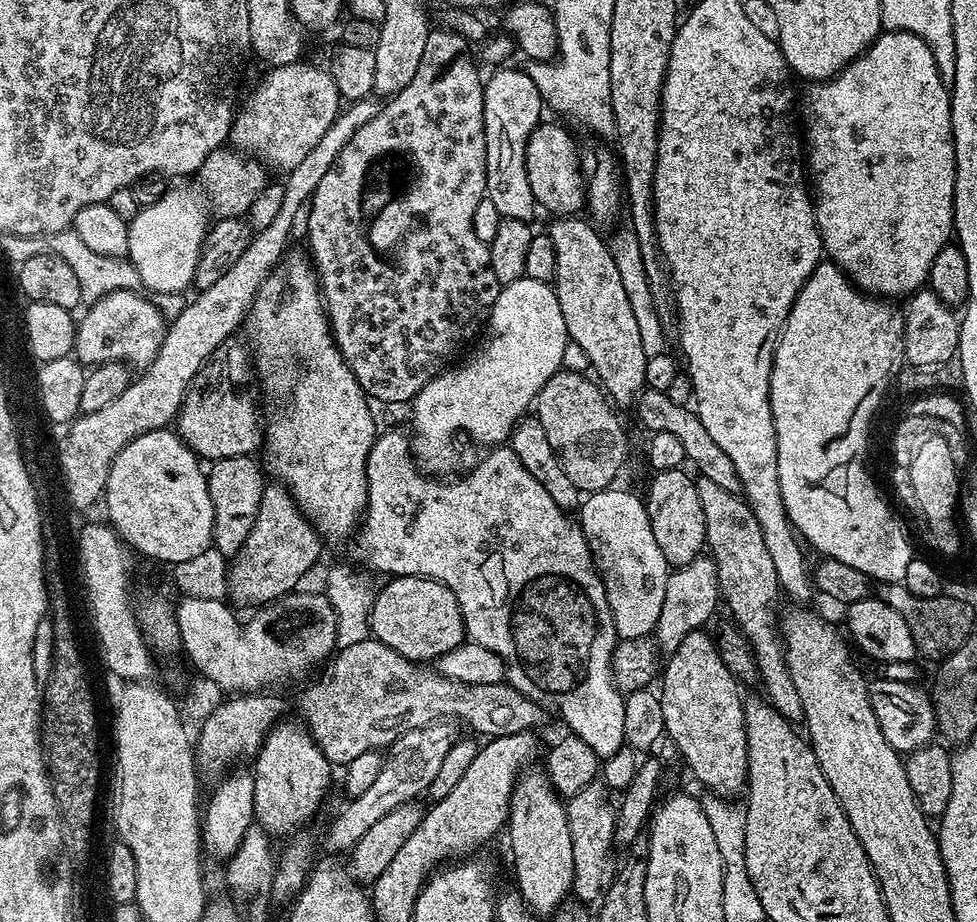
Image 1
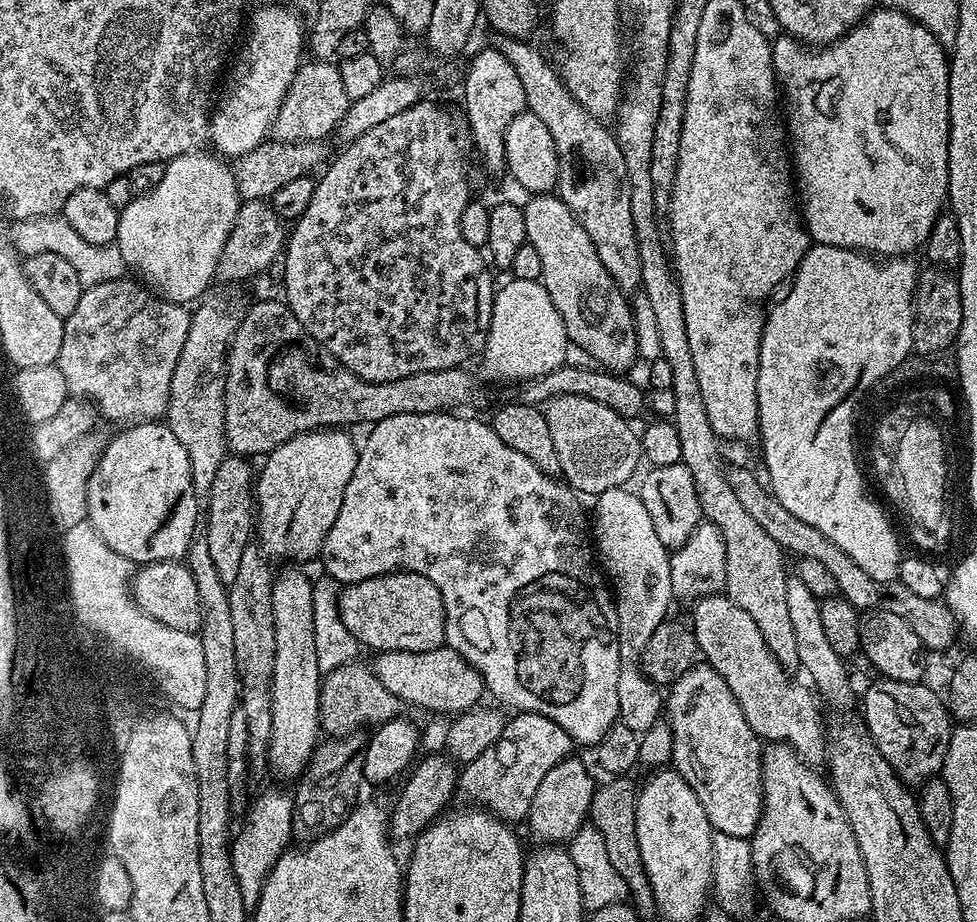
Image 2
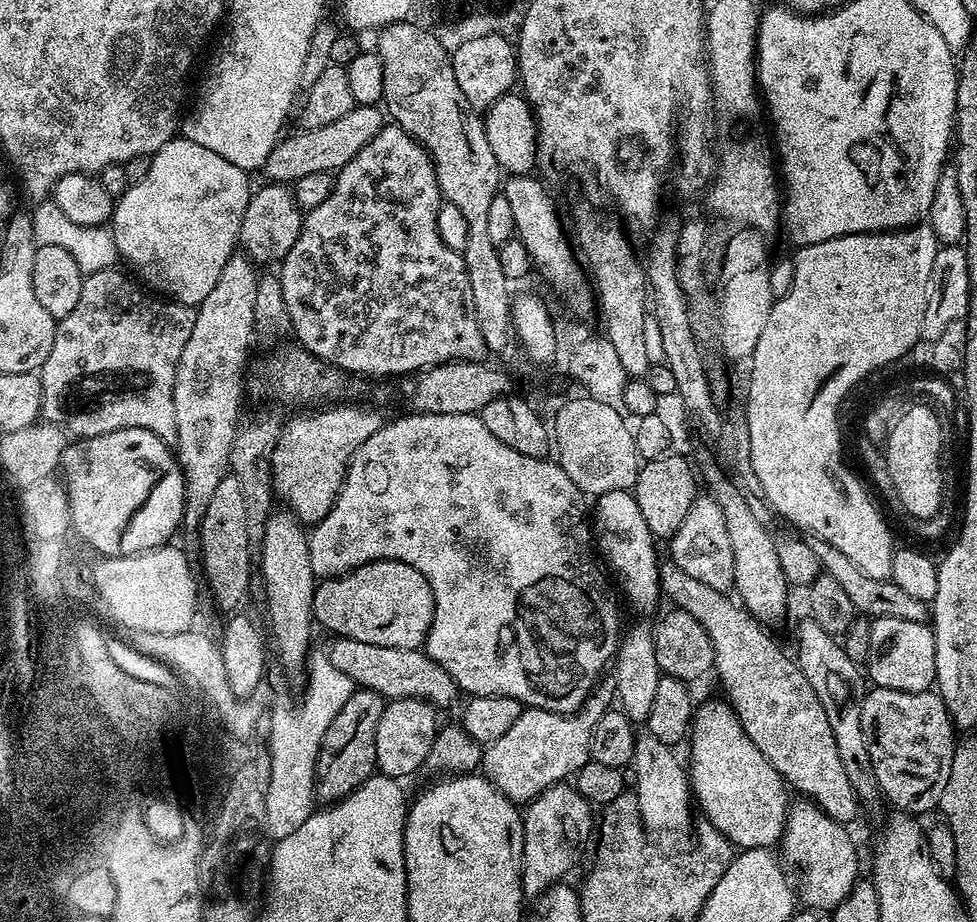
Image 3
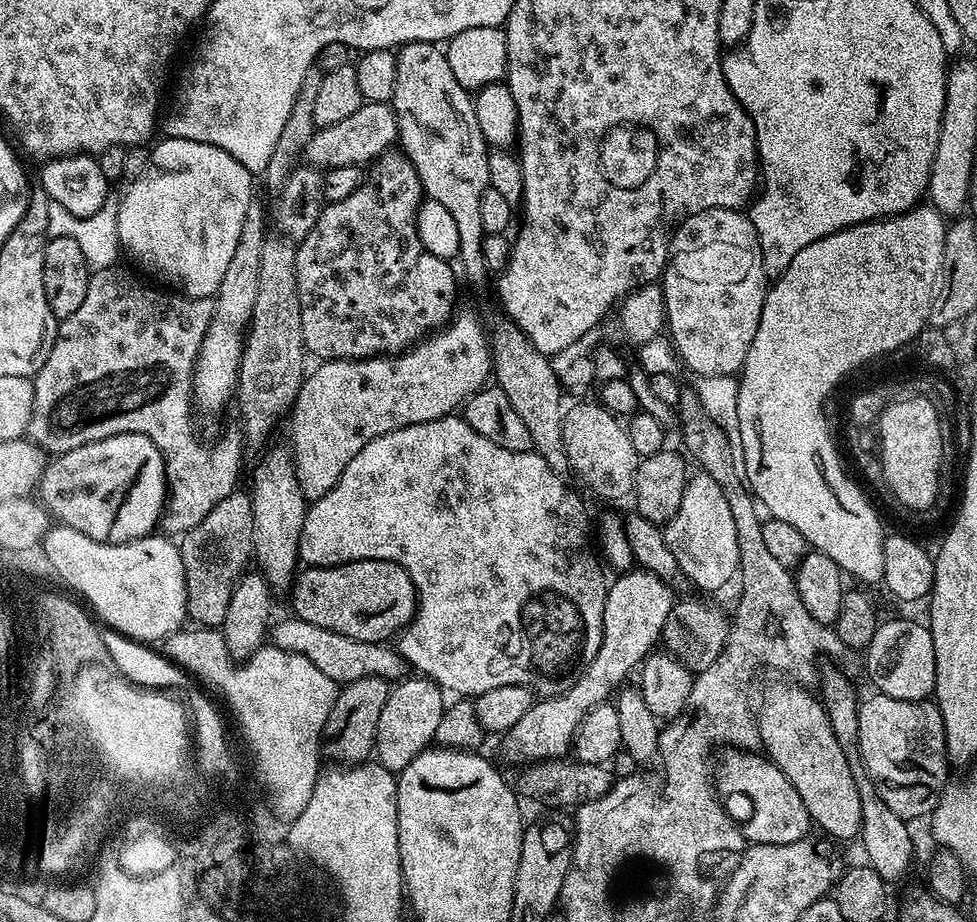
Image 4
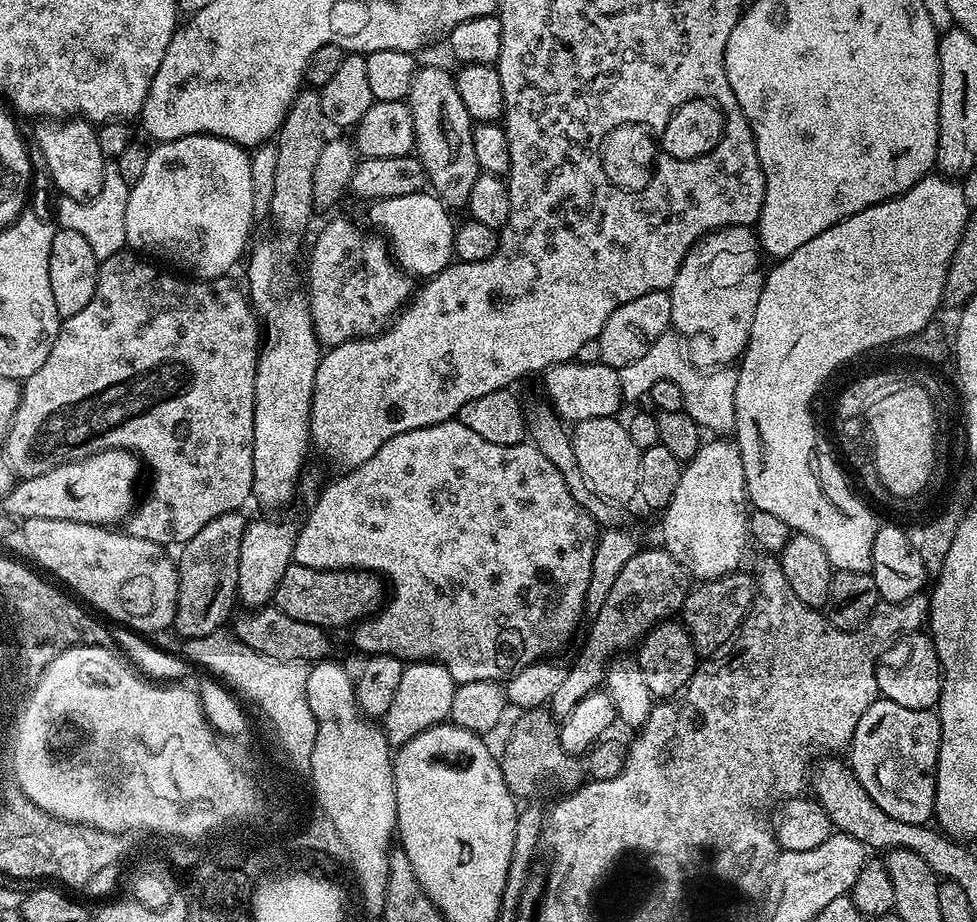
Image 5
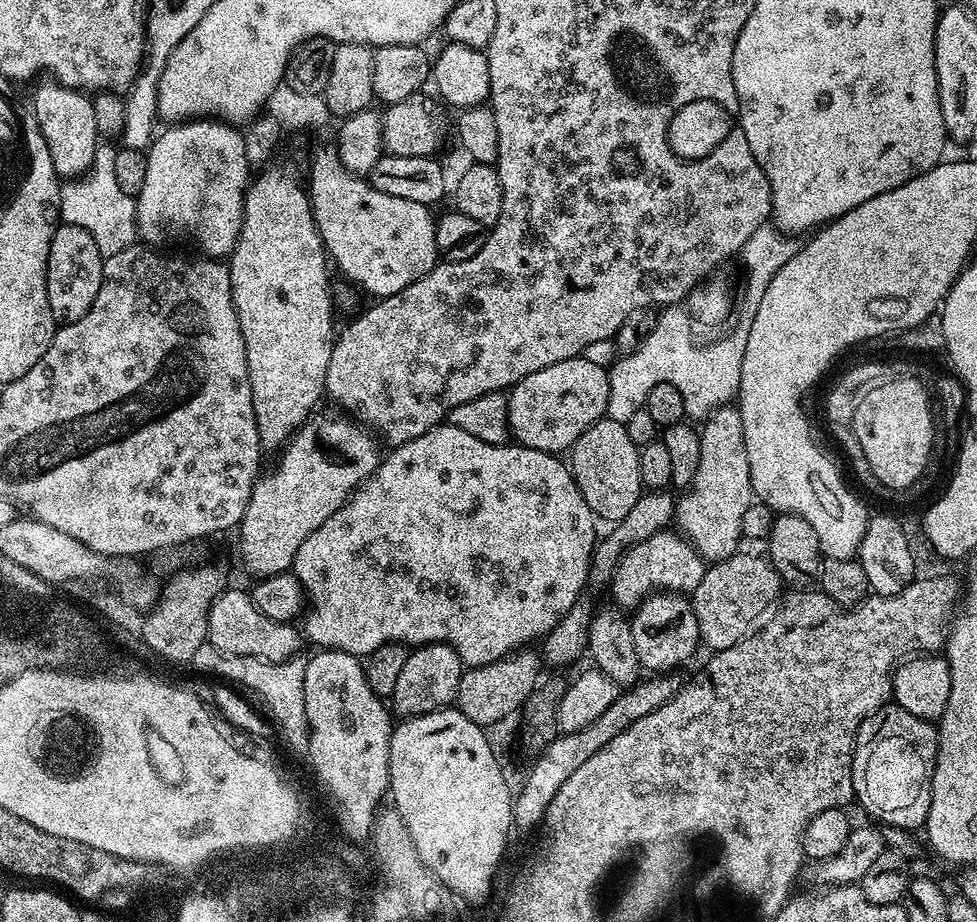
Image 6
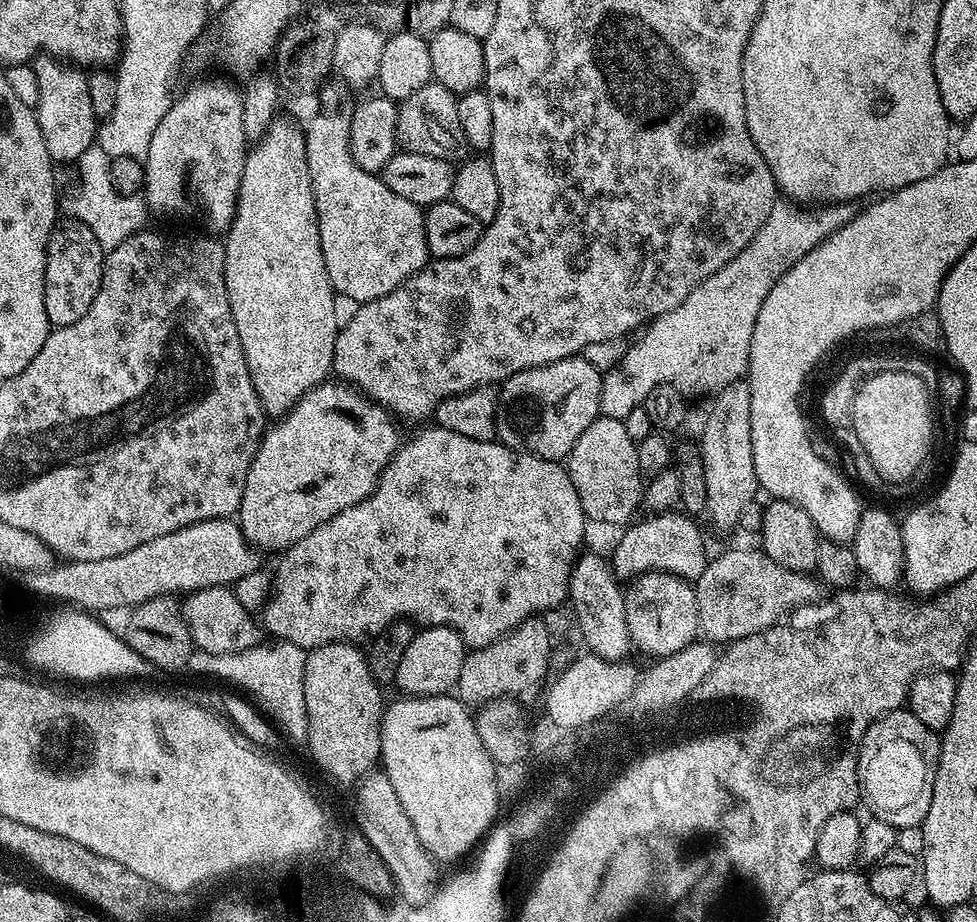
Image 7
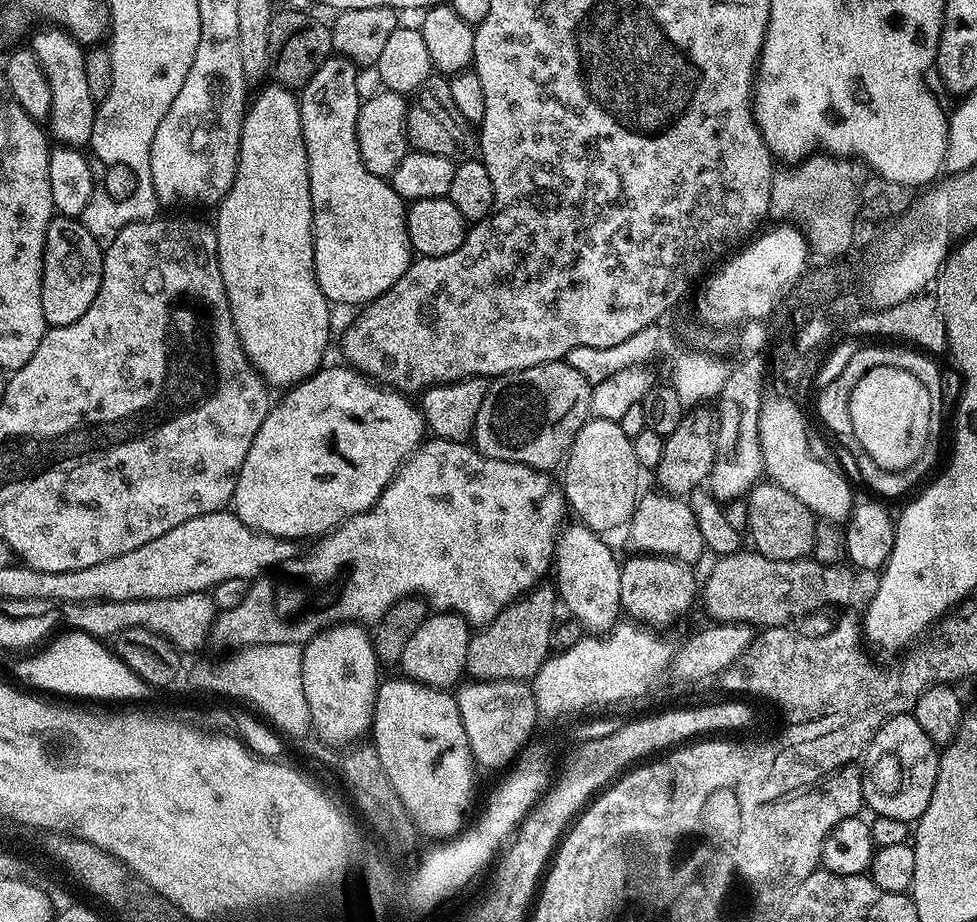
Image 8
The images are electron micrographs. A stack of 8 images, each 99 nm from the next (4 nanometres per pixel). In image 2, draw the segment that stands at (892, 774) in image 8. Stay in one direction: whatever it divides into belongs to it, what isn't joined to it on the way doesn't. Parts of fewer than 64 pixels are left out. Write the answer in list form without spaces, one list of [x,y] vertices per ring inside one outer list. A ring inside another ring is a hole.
[[[887,678],[877,681],[877,684],[869,683],[862,695],[862,719],[882,758],[886,758],[897,776],[909,786],[919,786],[929,778],[939,777],[954,731],[954,721],[945,697],[927,688],[924,682],[911,684]]]

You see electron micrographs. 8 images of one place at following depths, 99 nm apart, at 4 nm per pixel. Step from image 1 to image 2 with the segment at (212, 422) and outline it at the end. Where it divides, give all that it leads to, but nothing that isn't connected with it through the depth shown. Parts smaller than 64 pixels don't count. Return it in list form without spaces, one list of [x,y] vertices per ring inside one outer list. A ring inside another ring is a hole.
[[[283,299],[277,300],[260,300],[257,304],[252,304],[248,308],[248,313],[239,317],[236,325],[236,332],[232,336],[232,343],[228,346],[228,363],[224,373],[224,436],[228,439],[228,452],[245,458],[263,458],[268,453],[273,452],[278,446],[282,446],[282,442],[286,442],[290,438],[294,438],[299,432],[315,432],[325,428],[340,428],[341,426],[352,426],[348,424],[364,424],[363,426],[371,426],[377,424],[379,420],[385,420],[391,416],[398,414],[430,414],[431,412],[447,412],[460,410],[463,404],[468,404],[476,395],[479,394],[480,388],[476,385],[474,377],[468,373],[467,367],[447,368],[446,370],[430,370],[422,374],[412,374],[406,378],[398,378],[394,382],[366,382],[362,378],[358,378],[358,374],[354,374],[346,366],[342,366],[342,362],[338,362],[338,358],[334,358],[334,354],[330,354],[310,333],[302,326],[302,322],[298,322],[298,318],[294,318],[292,311],[288,309],[287,303]]]

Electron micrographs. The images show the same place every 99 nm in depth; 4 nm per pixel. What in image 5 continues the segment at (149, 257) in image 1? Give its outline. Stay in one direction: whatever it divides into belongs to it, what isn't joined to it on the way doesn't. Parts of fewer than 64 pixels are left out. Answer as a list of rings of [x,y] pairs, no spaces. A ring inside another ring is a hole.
[[[183,136],[157,143],[155,147],[148,153],[142,178],[128,190],[127,247],[137,254],[157,256],[152,257],[157,261],[169,260],[181,268],[177,268],[181,273],[197,280],[228,276],[239,260],[241,263],[249,247],[248,235],[254,223],[254,186],[250,182],[249,153],[240,145],[217,136]]]

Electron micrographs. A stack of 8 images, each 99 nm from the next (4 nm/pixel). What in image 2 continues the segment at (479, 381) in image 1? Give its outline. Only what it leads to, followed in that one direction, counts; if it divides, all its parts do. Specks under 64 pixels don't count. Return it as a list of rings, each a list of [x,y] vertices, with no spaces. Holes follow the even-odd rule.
[[[509,279],[509,284],[504,284],[495,289],[492,298],[492,321],[488,327],[488,341],[484,343],[484,351],[482,353],[482,361],[484,360],[484,368],[496,380],[516,380],[515,382],[523,382],[525,380],[533,380],[542,374],[550,374],[556,368],[561,368],[569,359],[568,348],[570,349],[570,341],[566,334],[566,326],[562,326],[562,314],[558,314],[558,310],[554,310],[554,302],[550,302],[550,294],[546,294],[543,283],[540,280],[518,280]]]

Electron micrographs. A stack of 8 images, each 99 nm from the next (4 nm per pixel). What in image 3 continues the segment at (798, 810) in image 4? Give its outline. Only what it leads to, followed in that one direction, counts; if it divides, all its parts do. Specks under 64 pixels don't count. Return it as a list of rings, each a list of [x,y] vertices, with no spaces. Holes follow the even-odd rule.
[[[724,702],[704,704],[701,708],[699,705],[692,717],[687,744],[686,771],[690,777],[690,791],[699,811],[700,808],[704,811],[703,819],[712,823],[737,849],[771,849],[779,845],[780,835],[784,832],[784,824],[788,820],[789,789],[778,770],[770,766],[766,754],[762,754],[762,750],[758,750],[758,746],[750,742],[750,734],[746,734],[746,730],[740,725],[740,719],[737,718],[734,709]]]

